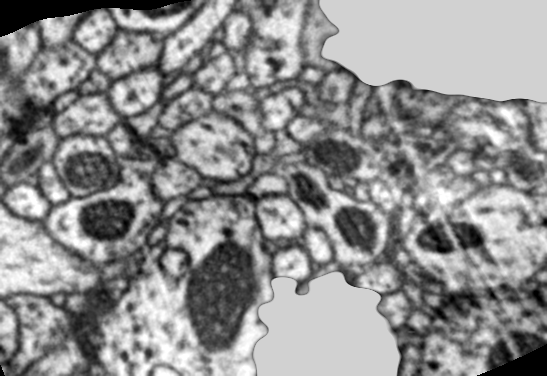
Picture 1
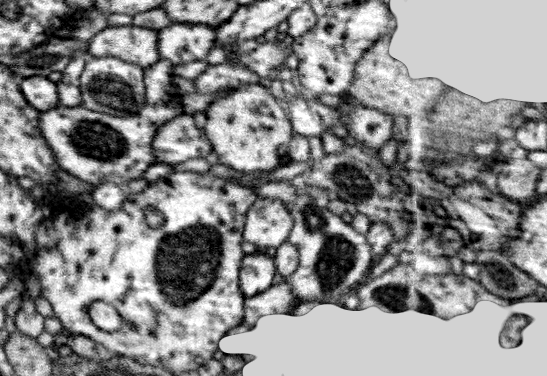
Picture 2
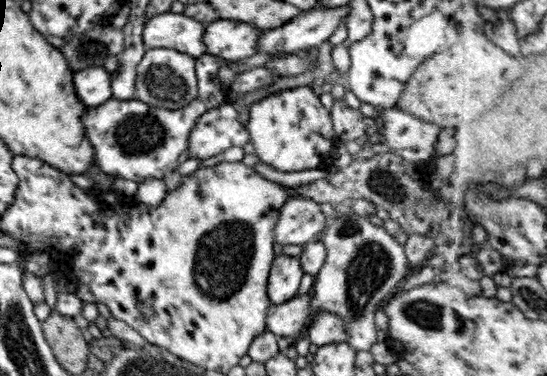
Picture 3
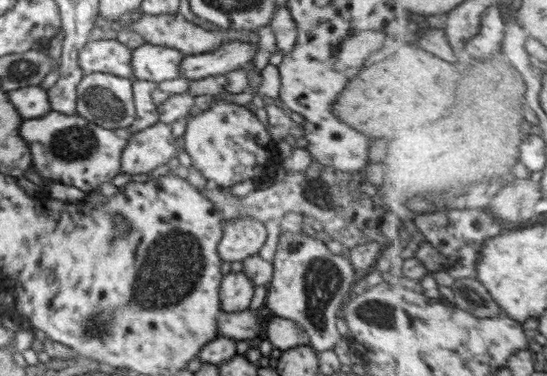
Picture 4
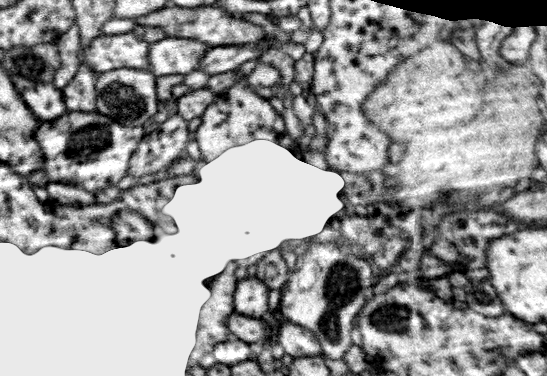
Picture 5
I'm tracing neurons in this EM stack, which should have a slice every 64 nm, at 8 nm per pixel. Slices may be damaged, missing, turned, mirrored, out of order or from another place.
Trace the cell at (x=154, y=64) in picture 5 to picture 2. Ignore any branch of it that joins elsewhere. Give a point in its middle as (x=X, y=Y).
(x=178, y=43)

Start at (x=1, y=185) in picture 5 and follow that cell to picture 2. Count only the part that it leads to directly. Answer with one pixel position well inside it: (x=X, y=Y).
(x=178, y=287)

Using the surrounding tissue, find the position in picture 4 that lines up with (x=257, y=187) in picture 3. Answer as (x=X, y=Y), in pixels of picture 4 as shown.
(x=201, y=201)

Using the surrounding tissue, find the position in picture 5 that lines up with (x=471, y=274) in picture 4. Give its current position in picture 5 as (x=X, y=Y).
(x=486, y=274)

